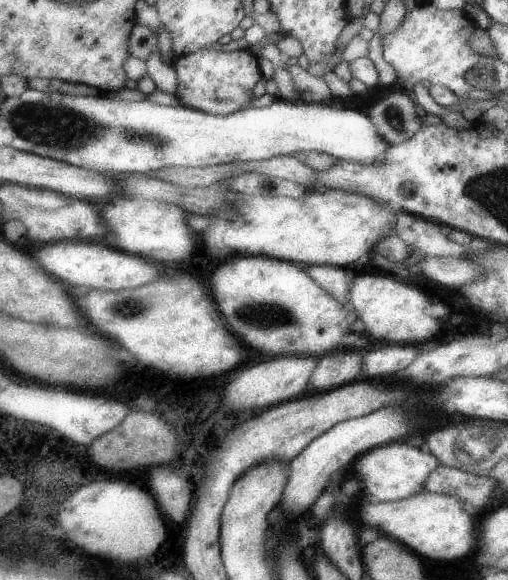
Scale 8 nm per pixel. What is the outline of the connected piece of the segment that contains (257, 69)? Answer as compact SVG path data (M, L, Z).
M250 48L233 52L198 50L186 56L176 56L172 64L178 74L176 97L180 104L213 115L231 115L248 109L252 100L256 100L254 87L264 78L259 58Z

